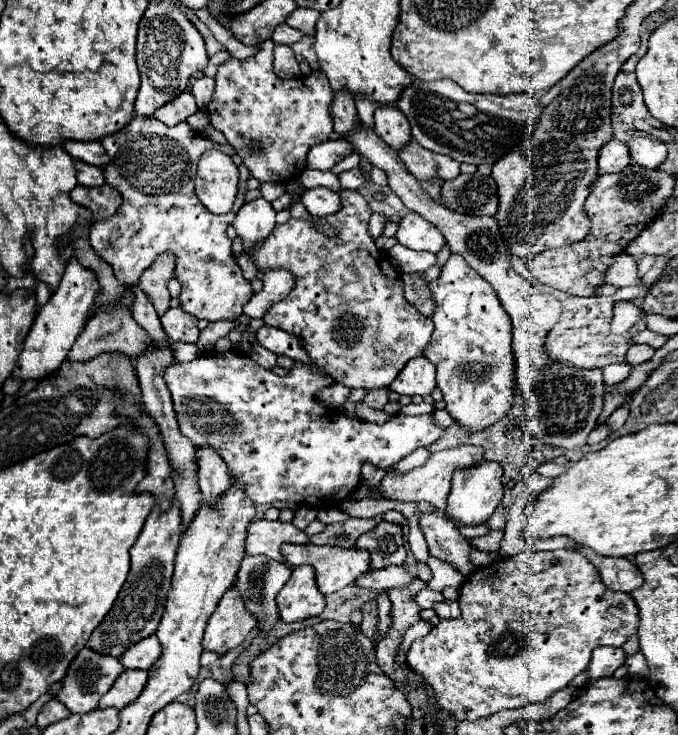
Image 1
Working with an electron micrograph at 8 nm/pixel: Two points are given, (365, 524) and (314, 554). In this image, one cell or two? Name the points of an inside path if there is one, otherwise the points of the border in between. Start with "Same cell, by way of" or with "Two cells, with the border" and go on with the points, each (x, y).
Two cells, with the border (310, 542), (314, 545), (335, 545), (345, 548), (352, 548), (355, 546)

